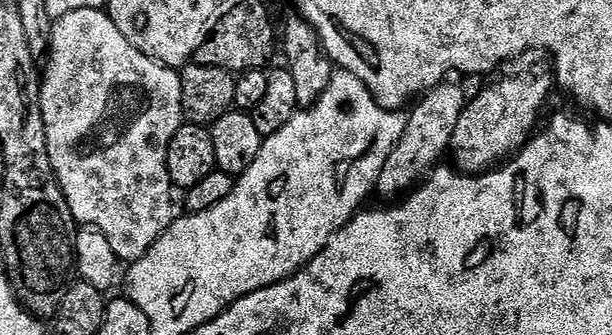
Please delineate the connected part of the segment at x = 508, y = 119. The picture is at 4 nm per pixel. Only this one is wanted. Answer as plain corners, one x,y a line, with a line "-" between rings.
524,74
521,78
500,78
497,82
490,83
485,90
478,91
473,98
471,95
465,101
464,111
458,116
458,124
454,124
452,133
450,153
452,152
452,158
456,161
455,169
461,175
475,176
493,169
497,164
503,163
513,152
519,151
537,129
535,126
540,118
540,109
543,108
552,86
554,90
553,75
551,78
548,74

